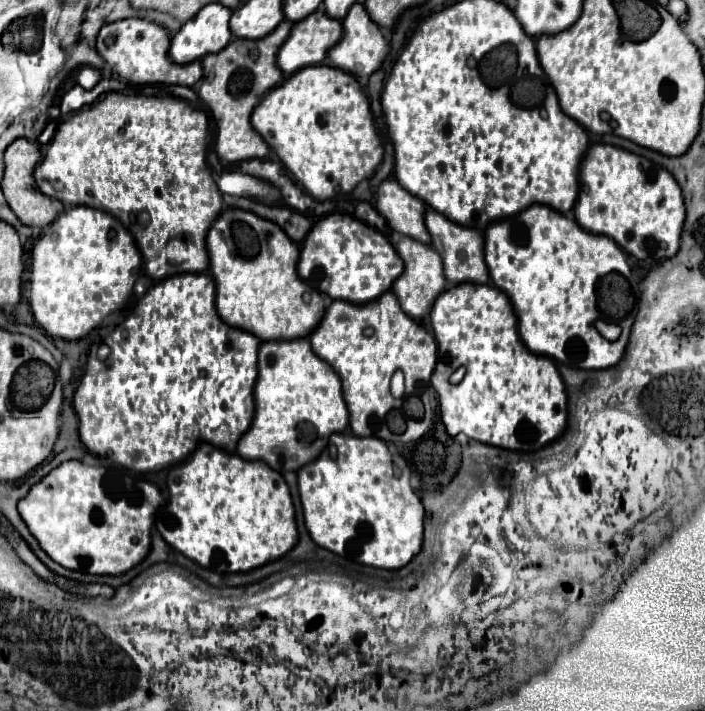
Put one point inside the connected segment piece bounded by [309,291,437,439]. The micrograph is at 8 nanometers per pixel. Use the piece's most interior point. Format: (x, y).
(365, 344)

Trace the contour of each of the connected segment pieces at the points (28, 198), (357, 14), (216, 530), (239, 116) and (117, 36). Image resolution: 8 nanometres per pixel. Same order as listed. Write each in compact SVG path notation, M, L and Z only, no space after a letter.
M17 139L13 141L7 151L5 151L5 177L3 177L3 195L9 203L9 207L13 209L13 213L19 217L19 221L23 225L29 227L47 227L49 223L53 223L53 219L57 219L57 215L61 215L61 211L65 209L65 205L57 199L49 199L47 195L43 195L33 179L33 171L41 161L41 151L35 143L27 141L27 139Z
M355 3L347 17L343 19L343 39L327 53L327 63L337 67L337 69L343 69L355 77L369 77L373 75L385 61L385 57L389 55L389 43L385 41L385 37L381 35L379 27L373 23L373 19L369 17L367 9L361 5L361 3Z
M203 443L185 463L173 467L167 475L169 501L157 513L157 529L163 539L197 561L199 565L217 573L239 573L263 567L271 561L281 559L299 541L295 525L295 509L289 487L279 471L273 471L267 463L241 459L237 453L221 451L209 443Z
M283 21L273 33L263 39L235 39L223 51L215 55L207 55L201 59L203 63L203 79L199 83L199 97L209 107L215 123L217 123L217 141L215 149L223 161L241 163L249 159L263 159L269 155L269 145L251 125L251 113L257 107L259 99L267 95L273 87L283 81L283 71L277 67L277 47L285 43L285 35L289 35L291 21Z
M121 19L101 27L97 37L99 55L113 67L113 71L133 83L167 83L167 85L195 85L201 79L201 63L177 65L169 59L169 33L165 27L149 19Z

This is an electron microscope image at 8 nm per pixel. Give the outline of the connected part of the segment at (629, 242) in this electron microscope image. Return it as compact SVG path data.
M597 143L591 145L581 163L581 193L575 203L575 219L585 231L611 237L629 255L657 263L679 251L685 203L681 187L677 187L669 171L641 155Z

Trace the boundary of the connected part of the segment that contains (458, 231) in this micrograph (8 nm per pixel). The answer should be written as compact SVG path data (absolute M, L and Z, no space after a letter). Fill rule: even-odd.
M427 211L425 215L425 223L427 229L431 233L433 239L433 247L435 251L441 255L443 259L443 267L445 267L445 277L451 285L457 283L489 283L489 271L485 267L485 259L483 259L483 245L485 245L485 237L481 231L477 229L469 229L469 227L461 227L449 219L445 219L441 213L437 211Z

